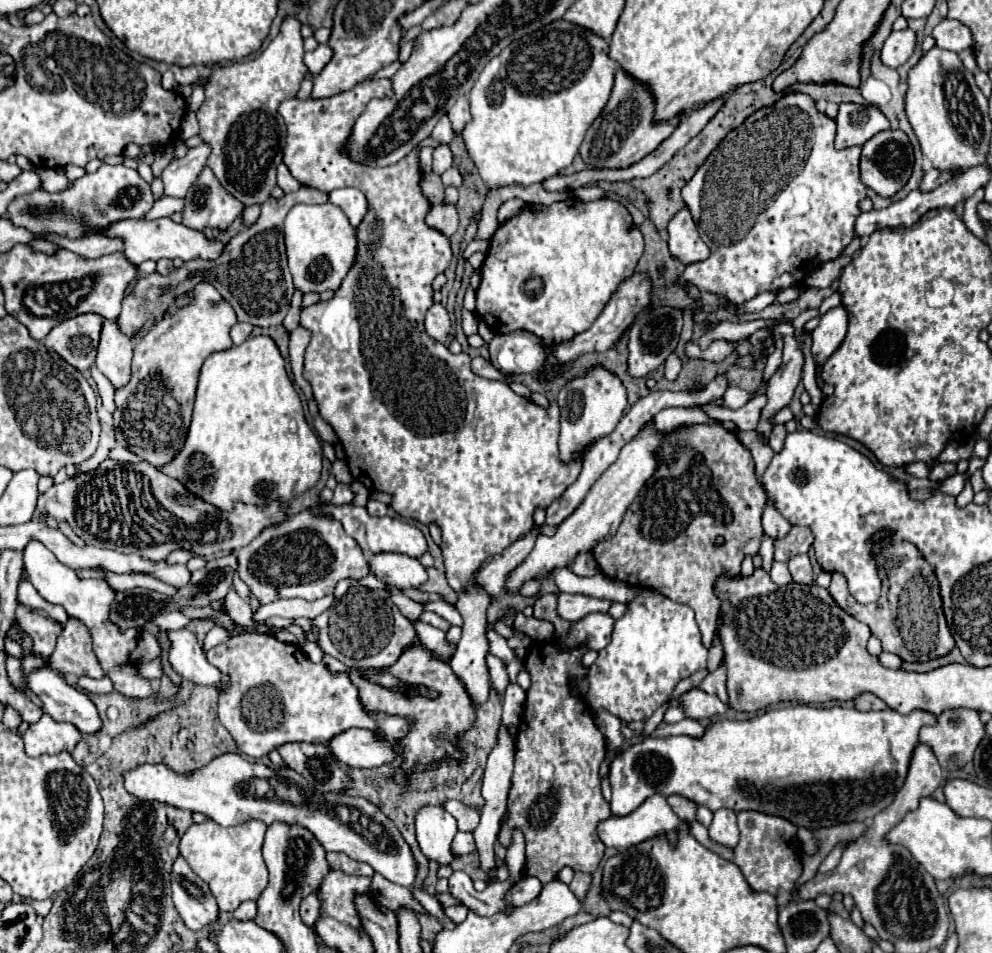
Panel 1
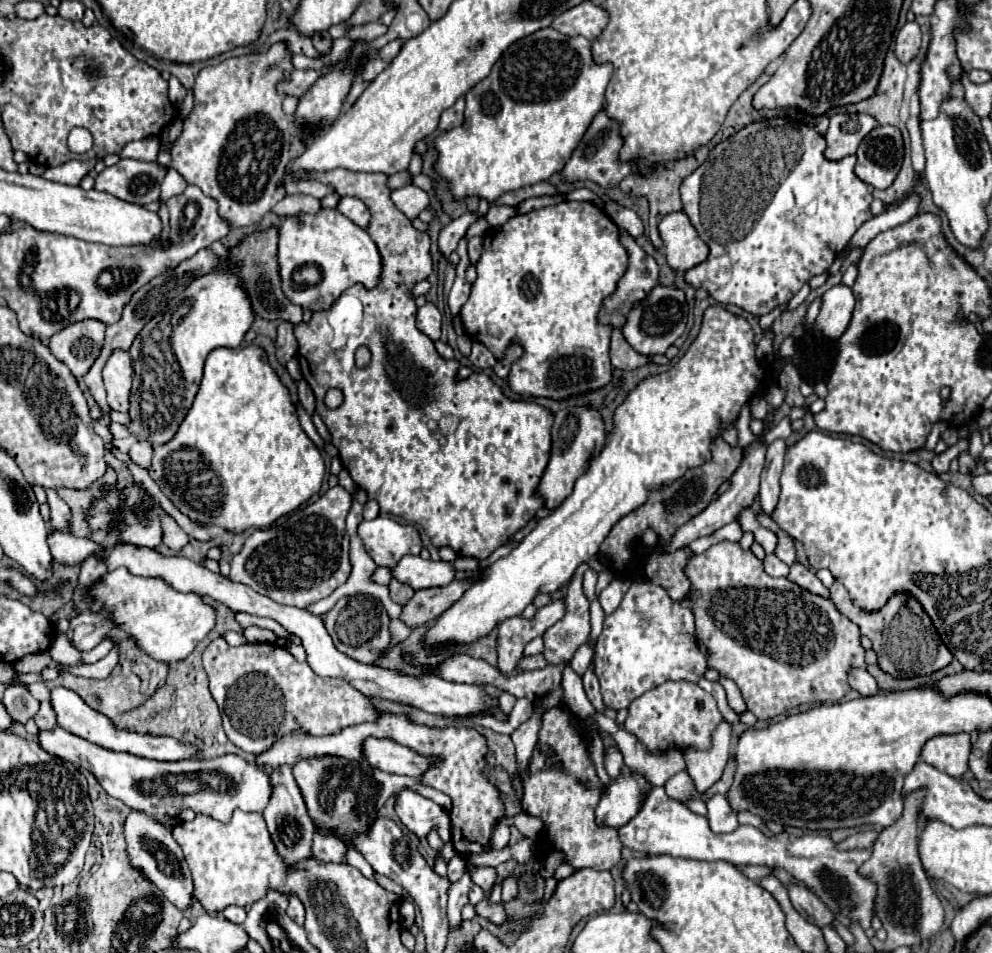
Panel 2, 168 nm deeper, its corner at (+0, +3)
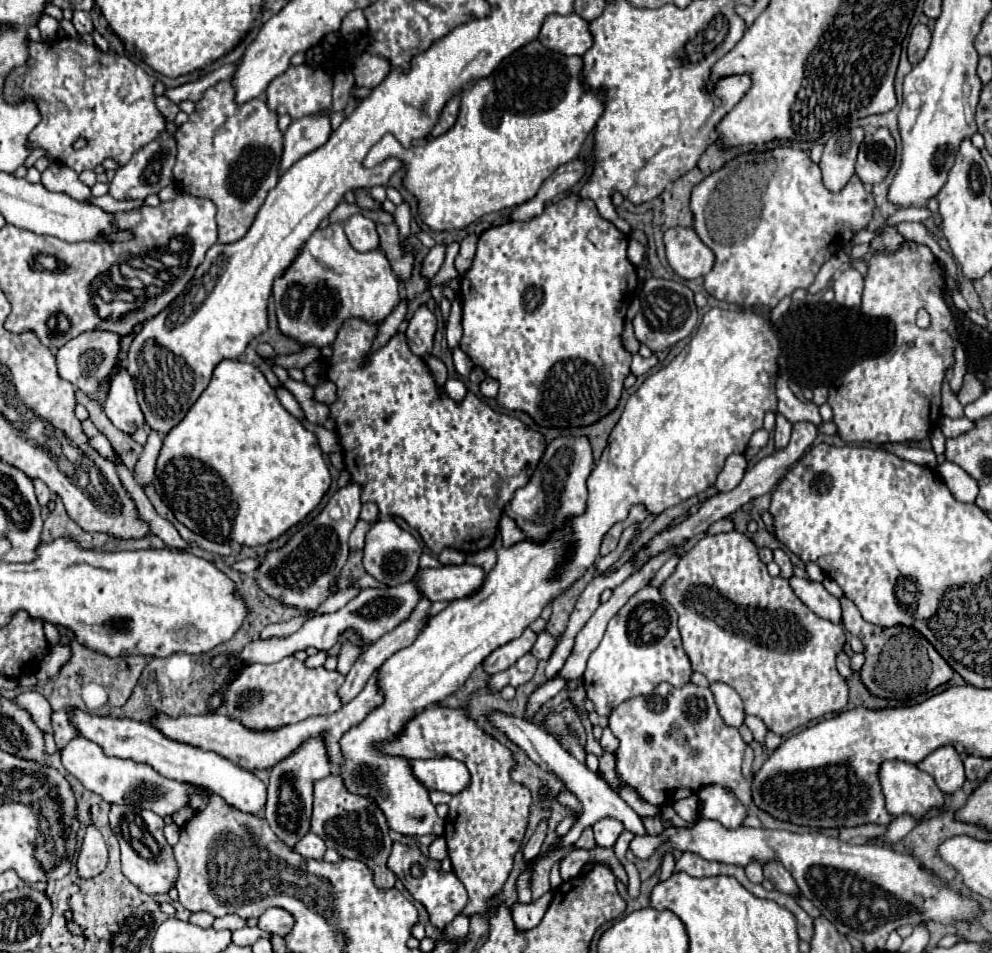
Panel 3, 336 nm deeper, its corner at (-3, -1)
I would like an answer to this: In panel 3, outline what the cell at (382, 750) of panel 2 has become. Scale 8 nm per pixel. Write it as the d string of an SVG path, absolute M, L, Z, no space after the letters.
M443 757L443 759L421 759L411 761L415 777L429 789L429 791L445 791L445 793L461 793L471 783L471 773L467 771L465 763Z

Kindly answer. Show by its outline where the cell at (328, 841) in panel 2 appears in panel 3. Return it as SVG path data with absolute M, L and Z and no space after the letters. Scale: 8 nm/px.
M305 833L293 847L299 855L307 857L307 859L321 859L323 853L327 851L323 839L319 839L315 833Z

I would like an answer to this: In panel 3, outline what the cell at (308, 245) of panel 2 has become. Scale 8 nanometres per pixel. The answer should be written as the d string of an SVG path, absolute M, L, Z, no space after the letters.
M333 223L317 229L303 245L299 259L287 269L283 279L273 287L275 313L279 331L295 339L301 347L313 345L317 349L331 347L341 325L347 319L363 319L369 325L379 325L399 305L399 281L383 255L383 251L359 253L351 247L343 225Z

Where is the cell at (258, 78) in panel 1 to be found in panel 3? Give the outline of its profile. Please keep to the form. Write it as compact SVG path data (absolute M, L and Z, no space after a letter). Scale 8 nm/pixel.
M231 81L207 89L189 121L183 123L177 137L177 163L173 169L175 187L181 193L211 199L217 207L217 243L235 243L251 227L255 211L263 205L267 191L279 179L279 159L283 151L283 133L277 127L277 115L271 115L263 99L251 99L243 105L233 101Z

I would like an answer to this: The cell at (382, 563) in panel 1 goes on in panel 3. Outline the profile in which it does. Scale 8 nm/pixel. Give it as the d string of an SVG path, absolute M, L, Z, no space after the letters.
M445 565L419 571L415 583L429 601L455 601L475 595L485 581L485 571L477 565Z

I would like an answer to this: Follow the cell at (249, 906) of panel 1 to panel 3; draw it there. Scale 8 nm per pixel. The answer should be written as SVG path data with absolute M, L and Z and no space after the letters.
M225 915L225 917L215 919L215 923L213 923L213 929L215 929L215 931L219 931L219 929L229 929L229 931L233 933L233 931L237 931L237 929L241 929L241 927L245 927L245 919L241 919L239 915Z

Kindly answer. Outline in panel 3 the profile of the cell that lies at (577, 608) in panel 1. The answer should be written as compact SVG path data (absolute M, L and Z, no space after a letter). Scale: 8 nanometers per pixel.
M527 627L519 639L513 639L513 641L509 641L509 643L505 643L503 647L495 649L495 651L481 663L481 665L483 665L483 671L485 671L487 675L505 671L505 669L511 667L519 657L523 657L525 653L529 653L529 649L533 647L535 639L537 639L537 635Z

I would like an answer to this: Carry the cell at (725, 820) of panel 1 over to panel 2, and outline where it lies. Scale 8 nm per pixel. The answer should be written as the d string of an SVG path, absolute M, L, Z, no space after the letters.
M714 795L706 801L708 807L708 823L714 833L732 833L740 825L736 819L736 811L728 805L724 795Z

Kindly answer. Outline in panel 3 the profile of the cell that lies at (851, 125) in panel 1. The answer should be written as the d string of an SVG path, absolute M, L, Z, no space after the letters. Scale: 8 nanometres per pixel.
M841 129L829 137L823 149L823 157L819 163L821 175L823 175L823 185L831 193L839 193L849 179L855 175L853 165L857 159L857 149L859 143L863 141L863 129Z

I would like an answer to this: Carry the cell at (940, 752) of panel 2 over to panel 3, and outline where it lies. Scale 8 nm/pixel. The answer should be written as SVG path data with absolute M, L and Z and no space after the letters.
M941 747L929 753L917 767L931 775L943 793L955 793L965 783L963 761L953 747Z

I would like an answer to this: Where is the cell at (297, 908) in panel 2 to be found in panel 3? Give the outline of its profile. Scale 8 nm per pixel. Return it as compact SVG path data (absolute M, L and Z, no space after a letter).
M271 907L259 917L257 927L261 931L269 931L275 935L287 935L287 931L291 931L291 927L293 927L293 917L279 907Z

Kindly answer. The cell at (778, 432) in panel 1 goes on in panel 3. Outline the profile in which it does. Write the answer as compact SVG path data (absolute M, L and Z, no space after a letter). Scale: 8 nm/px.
M777 413L775 415L775 447L787 447L789 437L791 437L791 423L781 413Z

